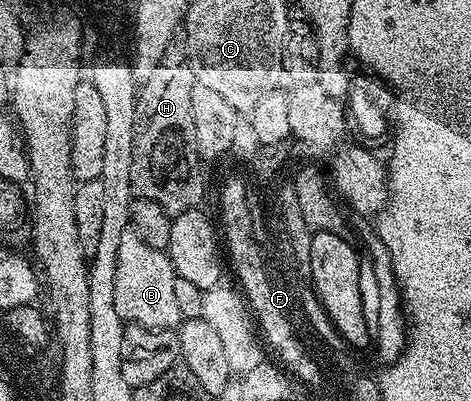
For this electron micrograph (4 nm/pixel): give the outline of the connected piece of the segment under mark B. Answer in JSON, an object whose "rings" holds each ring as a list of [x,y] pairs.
{"rings":[[[127,230],[122,234],[114,279],[114,301],[123,321],[140,324],[144,328],[175,329],[182,320],[178,302],[174,299],[176,278],[176,270],[167,251],[146,246],[146,242],[134,231]]]}

